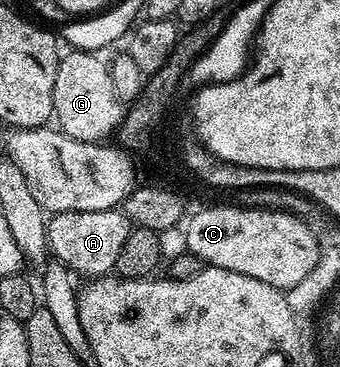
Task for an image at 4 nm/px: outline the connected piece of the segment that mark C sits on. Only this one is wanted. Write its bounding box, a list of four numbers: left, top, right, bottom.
[183,205,317,291]

